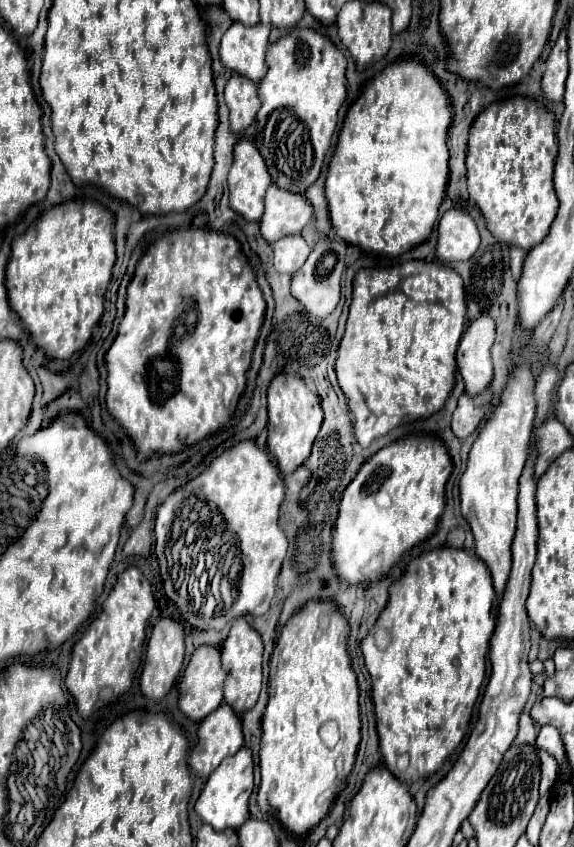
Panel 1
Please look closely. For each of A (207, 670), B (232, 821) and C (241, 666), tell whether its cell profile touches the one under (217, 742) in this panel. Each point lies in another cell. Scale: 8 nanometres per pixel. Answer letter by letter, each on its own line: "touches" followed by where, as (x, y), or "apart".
A: touches (211, 712)
B: touches (222, 761)
C: touches (231, 708)

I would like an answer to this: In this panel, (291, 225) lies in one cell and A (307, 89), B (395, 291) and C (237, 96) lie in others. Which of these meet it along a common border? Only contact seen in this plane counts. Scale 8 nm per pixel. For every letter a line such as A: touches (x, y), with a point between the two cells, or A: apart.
A: touches (287, 189)
B: apart
C: apart

